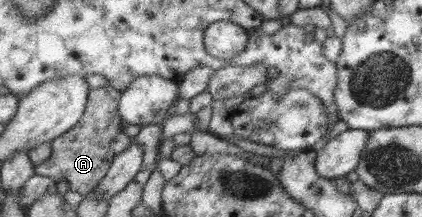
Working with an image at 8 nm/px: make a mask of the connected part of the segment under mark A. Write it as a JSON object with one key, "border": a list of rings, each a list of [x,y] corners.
{"border":[[[104,85],[90,89],[87,93],[85,108],[80,119],[67,132],[50,141],[51,154],[47,160],[34,167],[39,176],[49,177],[61,184],[65,189],[87,194],[105,176],[114,154],[109,143],[120,129],[122,120],[117,112],[120,92]]]}

